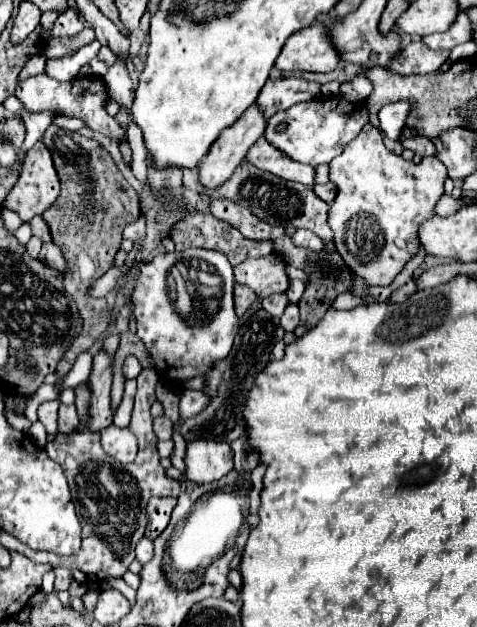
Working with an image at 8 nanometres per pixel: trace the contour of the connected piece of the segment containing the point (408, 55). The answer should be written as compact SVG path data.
M417 41L403 47L401 53L393 57L393 61L389 61L385 69L397 75L413 75L413 73L425 75L437 71L447 61L447 57L449 51L431 51L425 47L425 43Z

